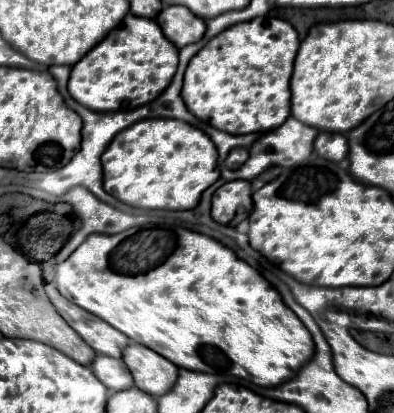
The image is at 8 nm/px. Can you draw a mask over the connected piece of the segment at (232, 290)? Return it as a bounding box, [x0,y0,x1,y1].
[55,228,315,388]

